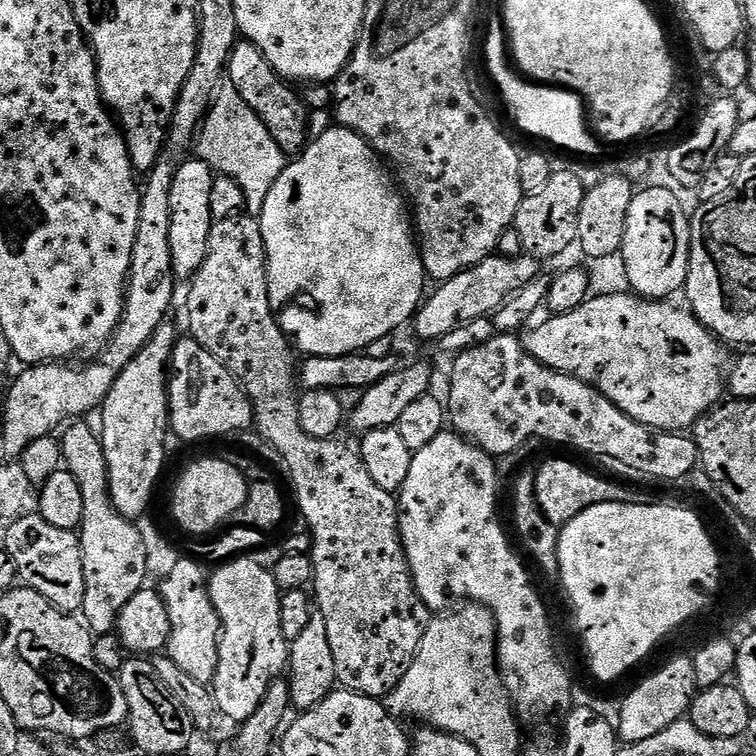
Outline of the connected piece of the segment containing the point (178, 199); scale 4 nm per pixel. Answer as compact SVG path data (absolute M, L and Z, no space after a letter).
M199 158L185 159L174 174L174 186L170 186L170 254L172 270L177 277L195 276L208 257L214 223L212 191L216 188L215 179L210 165Z

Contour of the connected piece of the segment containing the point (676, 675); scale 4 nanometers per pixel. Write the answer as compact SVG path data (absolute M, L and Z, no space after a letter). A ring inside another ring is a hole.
M676 656L665 668L648 676L620 704L620 720L618 719L618 739L621 745L645 742L656 734L689 715L692 700L696 697L698 685L692 656Z

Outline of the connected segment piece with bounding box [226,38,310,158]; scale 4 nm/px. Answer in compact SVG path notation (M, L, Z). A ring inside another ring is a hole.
M243 38L237 39L228 59L226 76L230 81L230 87L238 90L242 102L246 102L246 106L250 106L250 110L254 110L258 118L262 118L266 130L270 130L270 134L278 142L285 157L296 158L308 148L310 144L308 108L300 101L299 94L292 89L295 87L277 74L270 66L270 62L266 62L258 46L254 46L249 40Z

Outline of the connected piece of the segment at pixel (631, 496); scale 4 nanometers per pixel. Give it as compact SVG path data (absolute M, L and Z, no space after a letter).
M548 460L534 475L536 497L546 518L557 526L570 523L582 510L590 506L598 506L602 502L622 502L623 504L641 504L650 506L654 502L654 496L648 492L635 492L632 488L623 488L620 484L611 484L592 472L587 472L580 464L572 460Z

